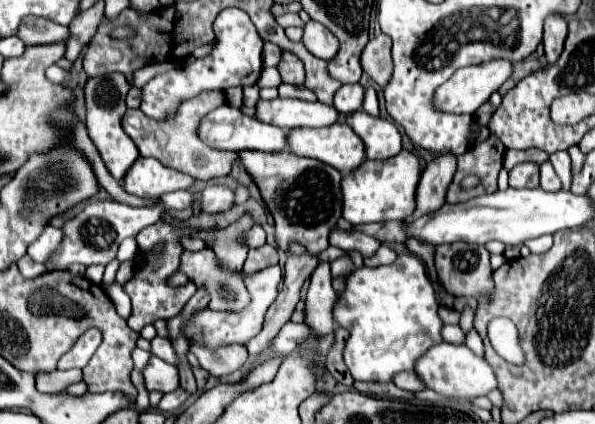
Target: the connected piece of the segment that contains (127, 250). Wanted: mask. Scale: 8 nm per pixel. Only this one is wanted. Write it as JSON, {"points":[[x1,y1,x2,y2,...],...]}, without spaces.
{"points":[[133,237,126,238,119,245,116,258,119,260,119,262,132,260,134,259,137,250,138,246,135,238]]}

